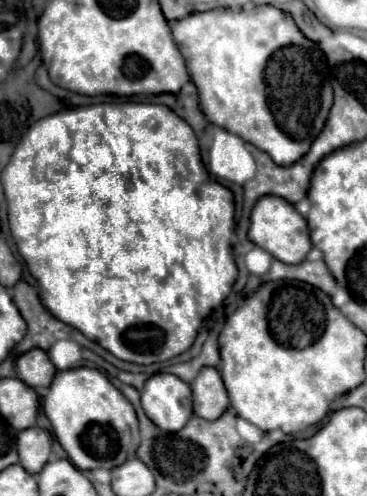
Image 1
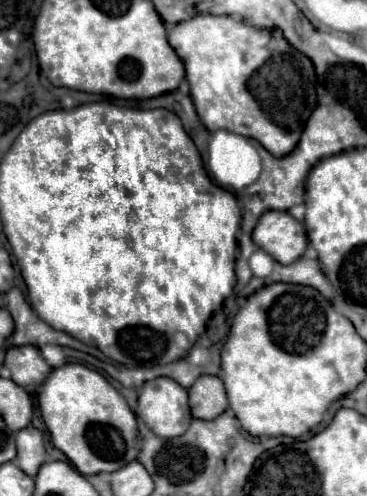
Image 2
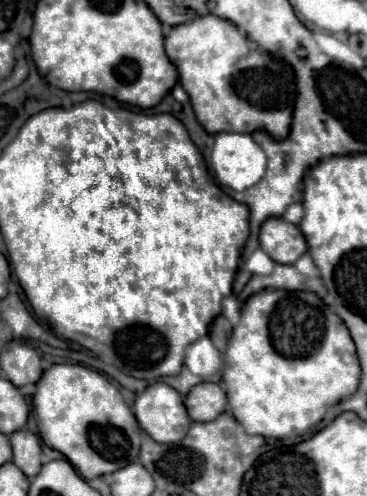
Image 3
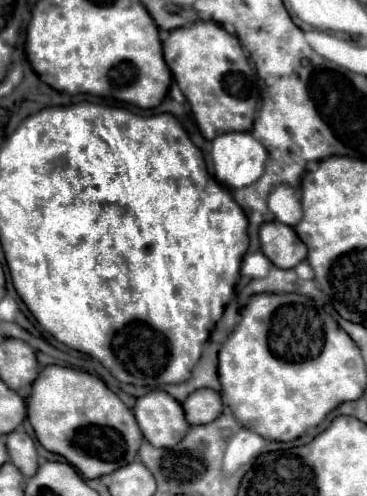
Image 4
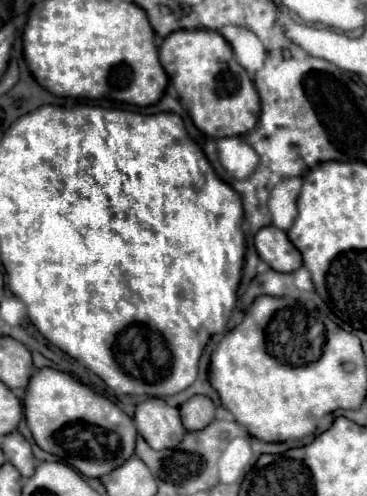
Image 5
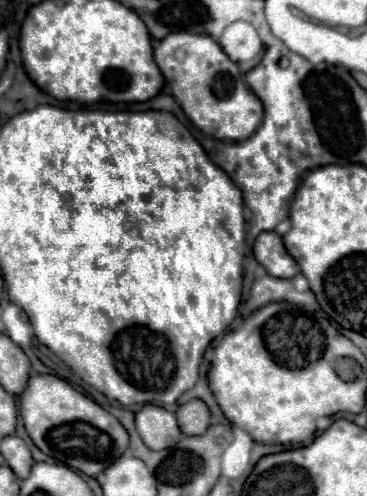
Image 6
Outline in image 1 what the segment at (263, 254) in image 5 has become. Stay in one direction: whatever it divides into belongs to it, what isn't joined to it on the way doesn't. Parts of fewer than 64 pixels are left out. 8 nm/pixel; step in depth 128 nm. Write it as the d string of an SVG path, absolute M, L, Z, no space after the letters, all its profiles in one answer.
M262 196L254 204L254 208L250 212L248 238L256 246L264 248L276 260L280 260L284 264L300 264L306 258L306 254L310 252L310 248L312 248L306 220L294 210L294 206L288 200L284 200L280 196Z

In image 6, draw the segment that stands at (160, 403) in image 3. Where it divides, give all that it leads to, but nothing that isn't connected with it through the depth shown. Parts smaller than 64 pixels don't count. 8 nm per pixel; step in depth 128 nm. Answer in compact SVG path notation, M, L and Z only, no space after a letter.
M144 404L142 410L136 412L136 430L152 450L172 448L182 438L176 416L156 404Z

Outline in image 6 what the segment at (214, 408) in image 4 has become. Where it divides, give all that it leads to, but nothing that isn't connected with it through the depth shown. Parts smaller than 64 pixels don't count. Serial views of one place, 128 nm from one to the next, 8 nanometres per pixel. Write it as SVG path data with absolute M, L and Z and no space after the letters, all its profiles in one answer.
M190 400L176 410L178 426L186 436L204 434L210 426L210 410L202 400Z

